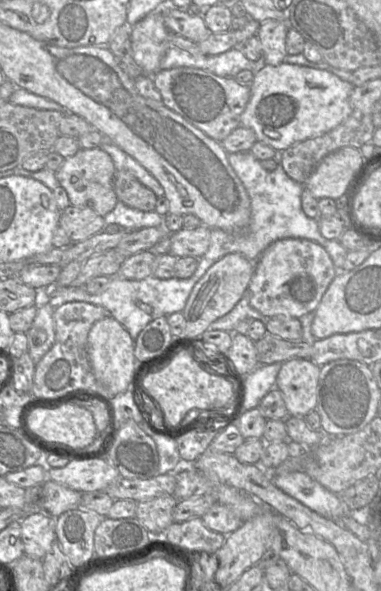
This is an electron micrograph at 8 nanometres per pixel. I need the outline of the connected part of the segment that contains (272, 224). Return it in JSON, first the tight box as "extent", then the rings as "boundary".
{"extent":[218,151,348,270],"boundary":[[[241,151],[237,153],[228,153],[228,160],[240,180],[242,181],[251,200],[251,217],[250,222],[246,229],[242,232],[229,233],[222,229],[218,229],[223,232],[227,238],[232,238],[236,241],[237,246],[242,248],[242,255],[251,261],[256,261],[263,251],[271,245],[273,242],[285,239],[285,238],[300,238],[308,239],[320,244],[330,255],[333,264],[338,269],[342,270],[342,266],[345,262],[348,250],[338,241],[325,238],[319,230],[318,219],[308,217],[302,209],[301,198],[304,190],[304,185],[293,180],[287,175],[282,166],[282,151],[276,151],[274,160],[277,163],[277,168],[274,171],[267,171],[263,168],[261,161],[258,160],[251,151]]]}

